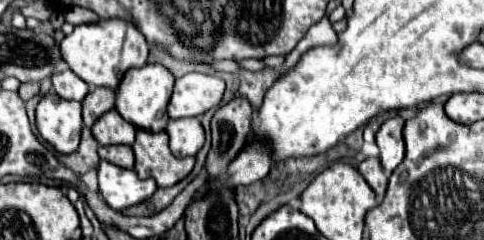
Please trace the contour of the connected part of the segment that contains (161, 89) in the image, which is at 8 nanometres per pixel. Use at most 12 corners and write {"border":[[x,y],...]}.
{"border":[[161,64],[125,72],[115,110],[135,128],[161,132],[173,74]]}

